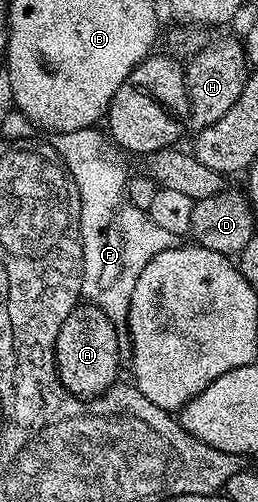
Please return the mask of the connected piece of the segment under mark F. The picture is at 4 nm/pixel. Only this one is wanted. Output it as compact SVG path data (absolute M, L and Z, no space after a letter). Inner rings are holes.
M99 127L53 132L50 140L56 147L55 155L72 175L80 191L80 241L84 251L80 295L87 303L103 310L112 324L127 325L130 294L134 290L134 282L138 282L138 274L142 274L142 270L146 270L146 262L162 254L162 250L181 247L182 238L170 234L170 230L162 230L162 226L158 226L145 209L130 202L120 204L120 196L122 200L130 176L124 173L118 161L104 156L109 145Z

